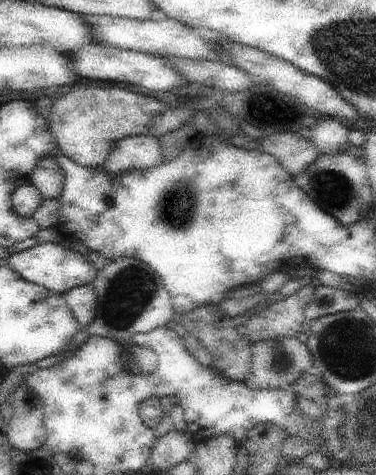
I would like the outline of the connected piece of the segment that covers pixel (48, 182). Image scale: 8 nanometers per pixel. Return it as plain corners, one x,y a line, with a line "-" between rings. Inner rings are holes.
56,157
41,158
31,174
31,183
42,193
43,198
59,198
65,176

